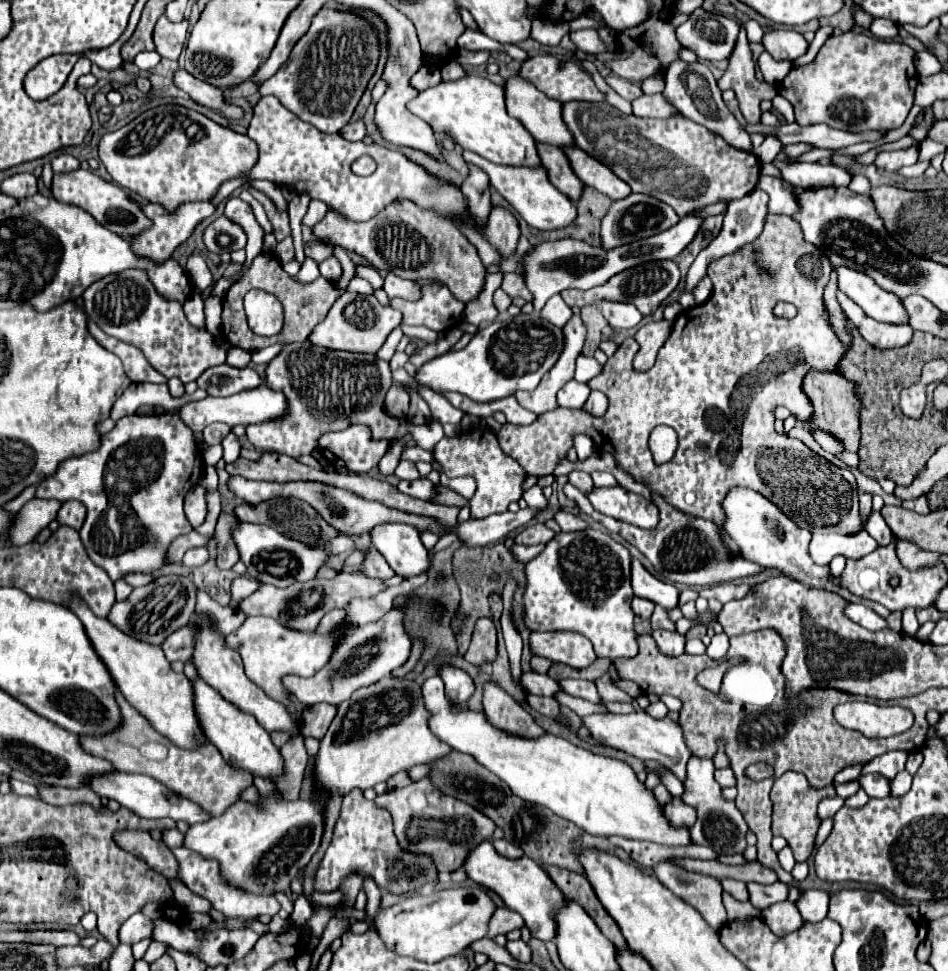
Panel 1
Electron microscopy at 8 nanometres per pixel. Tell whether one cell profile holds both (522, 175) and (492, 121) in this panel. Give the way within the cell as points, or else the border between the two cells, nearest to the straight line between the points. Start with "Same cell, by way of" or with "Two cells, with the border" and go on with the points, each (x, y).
Two cells, with the border (462, 151), (474, 152), (476, 155), (482, 156), (484, 159), (489, 160), (489, 162), (492, 162), (493, 164), (536, 167), (540, 165)

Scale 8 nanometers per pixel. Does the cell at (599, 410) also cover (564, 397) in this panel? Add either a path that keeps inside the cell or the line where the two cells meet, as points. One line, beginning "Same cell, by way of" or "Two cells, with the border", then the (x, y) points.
Two cells, with the border (583, 409), (583, 406), (585, 405), (585, 402), (587, 401), (587, 398), (589, 398), (589, 396), (591, 395), (592, 391)

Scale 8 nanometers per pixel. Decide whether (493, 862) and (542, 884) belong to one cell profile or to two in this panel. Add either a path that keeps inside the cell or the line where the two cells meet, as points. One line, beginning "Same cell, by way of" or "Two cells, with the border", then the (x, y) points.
Same cell, by way of (524, 887)

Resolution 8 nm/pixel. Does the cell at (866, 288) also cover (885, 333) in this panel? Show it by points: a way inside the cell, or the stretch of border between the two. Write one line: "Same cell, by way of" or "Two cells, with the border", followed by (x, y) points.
Two cells, with the border (839, 290), (849, 296), (871, 318), (879, 322), (888, 322), (889, 324), (908, 323)

